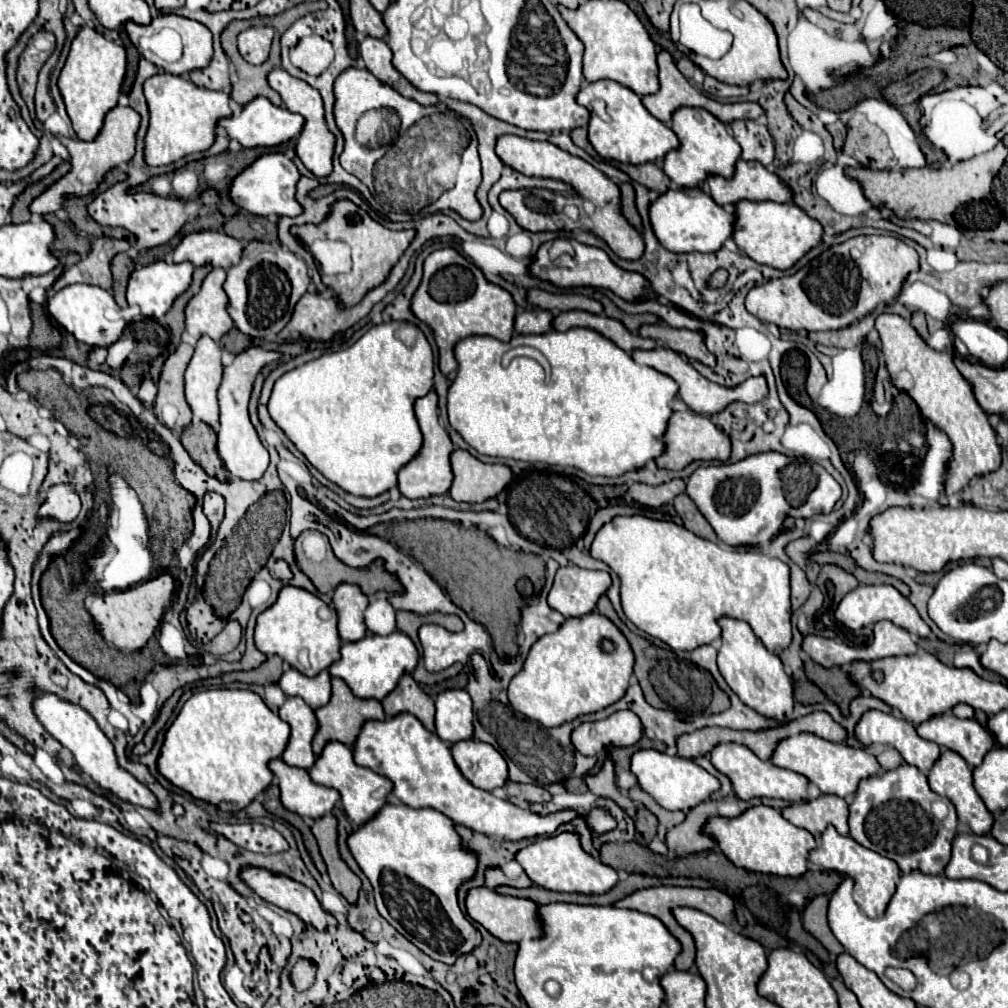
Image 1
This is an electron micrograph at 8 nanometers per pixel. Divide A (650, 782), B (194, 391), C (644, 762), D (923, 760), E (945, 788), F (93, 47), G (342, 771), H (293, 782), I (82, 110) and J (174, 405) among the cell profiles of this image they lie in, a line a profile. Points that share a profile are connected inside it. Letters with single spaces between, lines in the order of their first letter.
A C
B
D
E
F I
G
H
J

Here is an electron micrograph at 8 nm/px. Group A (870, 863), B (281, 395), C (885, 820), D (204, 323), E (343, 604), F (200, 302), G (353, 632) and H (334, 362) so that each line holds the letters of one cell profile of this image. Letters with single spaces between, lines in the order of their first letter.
A
B H
C
D F
E G

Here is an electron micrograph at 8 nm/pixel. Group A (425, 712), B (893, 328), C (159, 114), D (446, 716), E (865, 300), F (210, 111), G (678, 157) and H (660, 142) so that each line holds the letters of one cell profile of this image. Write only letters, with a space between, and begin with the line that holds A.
A
B
C F
D
E
G
H

